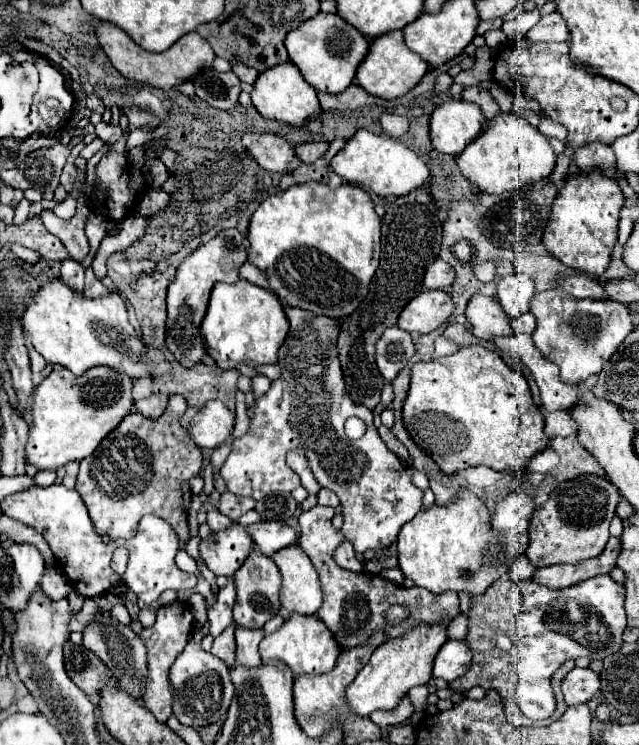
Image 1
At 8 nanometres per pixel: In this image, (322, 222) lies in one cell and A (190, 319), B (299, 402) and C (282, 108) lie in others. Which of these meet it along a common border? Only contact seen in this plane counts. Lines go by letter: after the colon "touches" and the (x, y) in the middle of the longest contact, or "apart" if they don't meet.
A: touches (247, 247)
B: touches (310, 311)
C: apart

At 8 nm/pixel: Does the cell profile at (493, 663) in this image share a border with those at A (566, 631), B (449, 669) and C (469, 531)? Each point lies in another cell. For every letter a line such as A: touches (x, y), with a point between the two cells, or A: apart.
A: touches (516, 668)
B: touches (470, 663)
C: touches (489, 586)

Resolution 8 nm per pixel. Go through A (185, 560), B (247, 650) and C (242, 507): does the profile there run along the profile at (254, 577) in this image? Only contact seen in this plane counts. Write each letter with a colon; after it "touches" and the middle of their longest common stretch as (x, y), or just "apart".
A: apart
B: touches (248, 627)
C: apart

